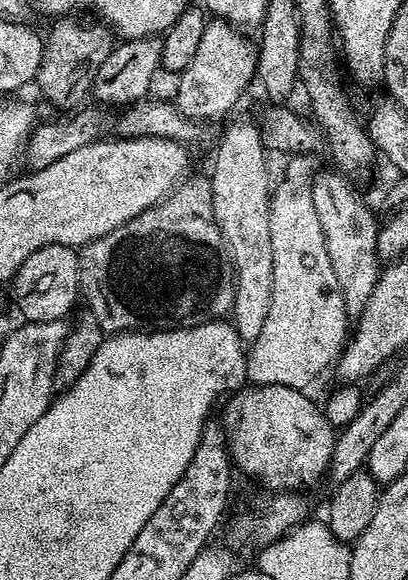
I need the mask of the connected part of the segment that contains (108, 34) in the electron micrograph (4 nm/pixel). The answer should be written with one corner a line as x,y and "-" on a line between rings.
54,19
49,34
44,39
42,61
34,85
40,94
53,106
61,110
75,107
81,100
77,90
83,76
99,68
116,45
114,33
103,22
92,20
85,24
65,26
62,19

